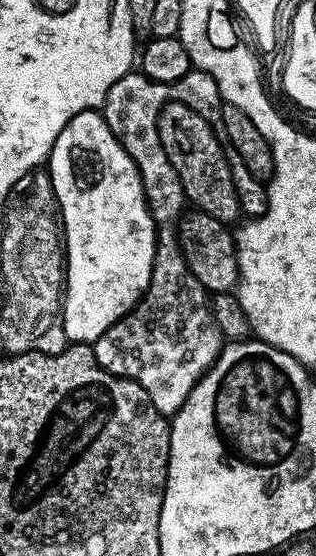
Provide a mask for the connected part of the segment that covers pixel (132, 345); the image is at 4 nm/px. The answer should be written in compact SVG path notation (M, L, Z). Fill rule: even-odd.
M130 71L127 75L123 75L123 79L111 83L111 91L107 91L103 116L107 127L111 127L111 135L119 139L123 151L131 155L139 171L139 179L143 183L145 192L145 202L149 208L149 214L153 216L153 225L157 229L157 246L149 286L146 287L139 304L125 317L119 318L98 341L92 342L91 348L99 367L103 367L108 373L114 373L117 377L126 377L139 383L139 387L147 391L151 403L155 403L157 410L166 415L172 415L183 407L187 395L191 395L191 391L197 386L197 380L215 363L223 348L223 338L213 318L210 294L203 287L203 283L199 283L199 279L195 279L195 275L189 270L181 244L177 241L177 230L187 209L187 198L179 183L179 175L175 175L175 167L171 167L171 159L167 159L167 151L163 151L163 143L159 143L157 126L159 111L168 101L181 101L199 115L203 115L207 123L215 127L221 124L223 104L221 92L215 79L200 71L191 71L182 81L176 81L174 85L152 81L140 71Z

